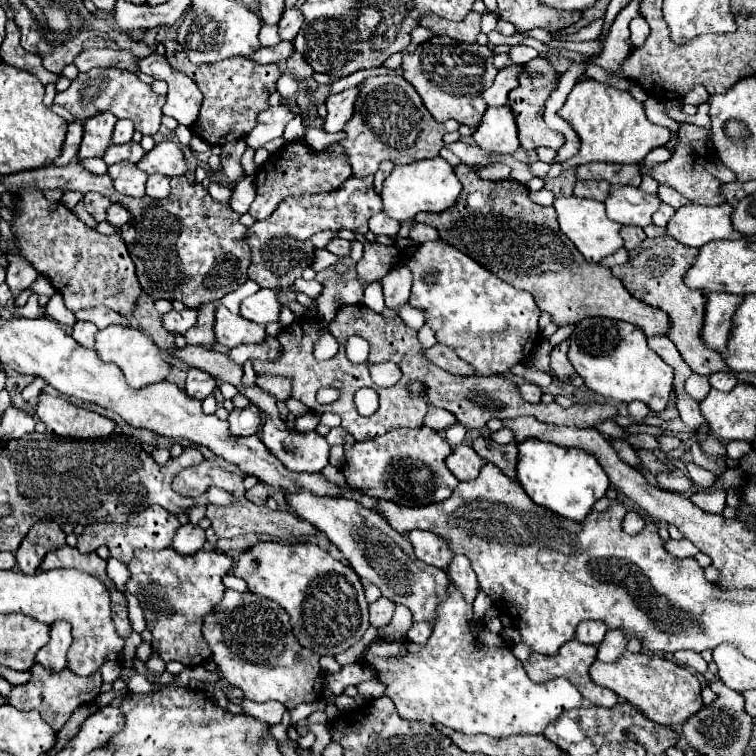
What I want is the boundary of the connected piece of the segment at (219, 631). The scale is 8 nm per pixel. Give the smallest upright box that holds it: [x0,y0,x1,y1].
[203,591,319,711]

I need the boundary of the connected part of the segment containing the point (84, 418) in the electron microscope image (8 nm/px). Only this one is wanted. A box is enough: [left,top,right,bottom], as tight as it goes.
[37,393,115,439]

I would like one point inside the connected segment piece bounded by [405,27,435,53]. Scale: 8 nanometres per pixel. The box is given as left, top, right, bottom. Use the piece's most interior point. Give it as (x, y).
(420, 35)

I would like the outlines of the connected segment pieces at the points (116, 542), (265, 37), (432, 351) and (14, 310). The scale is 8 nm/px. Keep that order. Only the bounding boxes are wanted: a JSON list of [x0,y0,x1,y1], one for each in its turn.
[[77,505,179,563],[259,25,281,47],[423,343,475,375],[7,294,40,318]]

